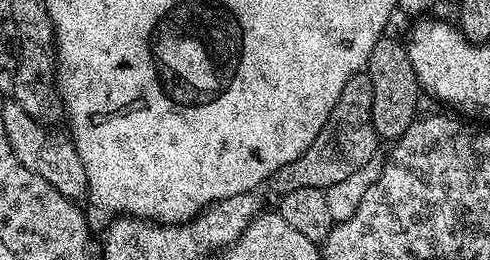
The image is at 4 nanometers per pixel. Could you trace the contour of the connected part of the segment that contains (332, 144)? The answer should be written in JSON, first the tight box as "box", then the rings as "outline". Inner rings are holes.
{"box":[271,73,379,195],"outline":[[[368,73],[353,74],[347,80],[347,88],[339,92],[339,101],[331,108],[331,116],[327,116],[327,124],[315,136],[311,148],[303,152],[291,164],[283,164],[274,172],[271,186],[277,189],[278,195],[295,192],[295,188],[319,188],[325,191],[331,184],[339,184],[339,180],[351,176],[351,172],[359,172],[363,164],[378,153],[379,139],[375,132],[375,124],[371,120],[371,100],[375,100],[375,92],[371,88]]]}

